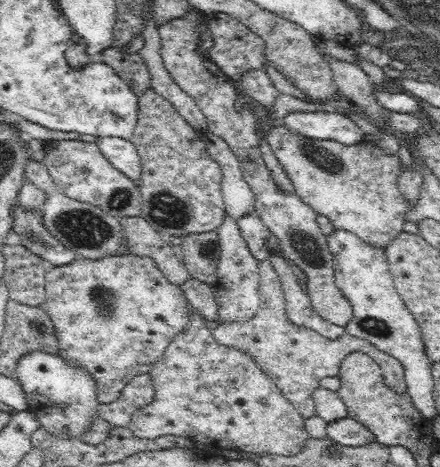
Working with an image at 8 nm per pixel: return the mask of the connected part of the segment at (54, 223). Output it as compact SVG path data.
M28 158L25 163L24 177L31 185L37 186L45 194L46 200L43 201L41 213L43 224L49 233L69 251L80 258L90 260L103 259L124 251L124 238L118 218L100 207L65 196L53 181L43 161Z

